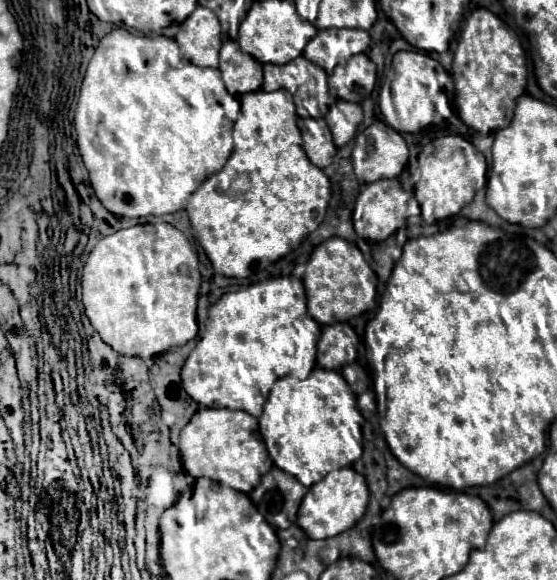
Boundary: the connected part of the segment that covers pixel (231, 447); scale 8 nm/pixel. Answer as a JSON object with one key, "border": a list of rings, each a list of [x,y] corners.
{"border":[[[202,408],[184,426],[178,445],[190,490],[198,478],[216,480],[224,486],[250,494],[260,478],[274,466],[258,430],[258,420],[248,412],[226,408]]]}

